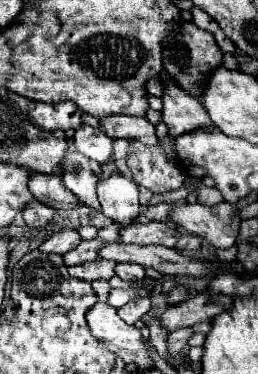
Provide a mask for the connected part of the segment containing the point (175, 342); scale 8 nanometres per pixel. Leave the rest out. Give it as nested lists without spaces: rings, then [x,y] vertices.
[[[183,327],[183,329],[173,331],[173,333],[169,335],[169,349],[171,349],[173,353],[183,351],[185,345],[187,345],[187,341],[191,339],[191,335],[193,335],[193,329],[191,329],[191,327]]]

